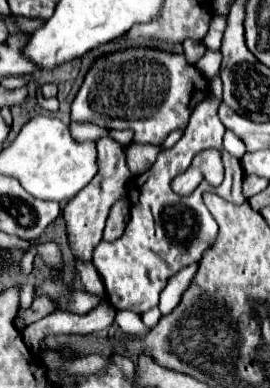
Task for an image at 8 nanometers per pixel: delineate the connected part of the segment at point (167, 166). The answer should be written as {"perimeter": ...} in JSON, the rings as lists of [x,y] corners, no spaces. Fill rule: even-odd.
{"perimeter":[[[209,94],[206,99],[192,112],[190,122],[186,126],[184,136],[168,150],[162,150],[154,162],[154,166],[144,172],[142,176],[136,176],[128,186],[128,200],[130,200],[130,222],[128,230],[122,238],[114,242],[100,242],[94,250],[94,266],[100,272],[106,288],[106,298],[116,310],[132,310],[136,314],[144,314],[150,308],[158,306],[158,296],[164,290],[168,278],[178,274],[182,268],[186,268],[192,262],[198,262],[208,250],[216,236],[218,236],[218,224],[212,218],[212,214],[206,210],[202,194],[214,192],[222,196],[224,200],[230,200],[232,204],[246,202],[242,194],[242,180],[244,170],[238,158],[228,154],[222,148],[222,136],[226,128],[222,126],[218,118],[218,106],[222,100]],[[214,148],[222,156],[226,178],[220,186],[200,184],[190,196],[178,196],[170,184],[172,180],[186,172],[192,162],[192,158],[202,152]],[[150,214],[152,214],[152,228],[150,228]]]}

